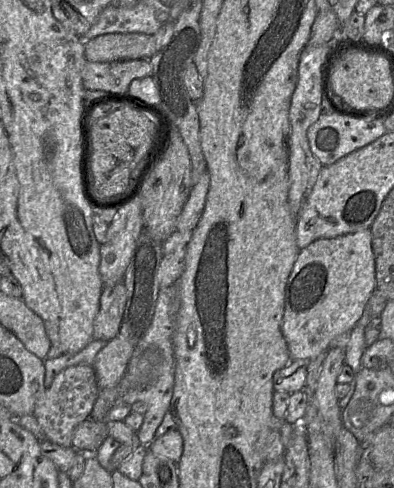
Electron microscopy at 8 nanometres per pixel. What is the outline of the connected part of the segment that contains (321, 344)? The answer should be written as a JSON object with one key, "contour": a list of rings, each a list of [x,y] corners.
{"contour":[[[370,228],[334,238],[316,239],[300,249],[289,275],[286,290],[282,332],[292,360],[310,360],[329,348],[345,348],[349,332],[365,313],[366,304],[376,287],[375,258]]]}

